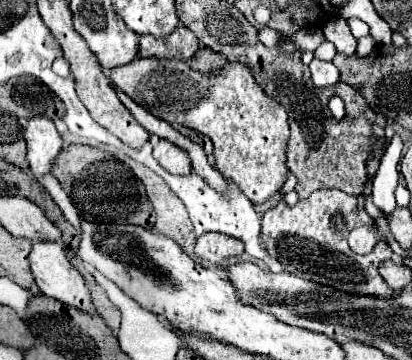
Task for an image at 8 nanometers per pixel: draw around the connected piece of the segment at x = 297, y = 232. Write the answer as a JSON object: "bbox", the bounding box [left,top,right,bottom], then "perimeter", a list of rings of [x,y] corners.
{"bbox":[261,190,393,296],"perimeter":[[[315,190],[309,198],[301,200],[295,206],[287,206],[281,198],[279,204],[263,214],[261,222],[261,238],[265,242],[267,252],[283,264],[283,268],[295,276],[305,280],[313,280],[317,284],[333,286],[353,294],[375,294],[375,296],[391,296],[393,290],[379,276],[377,266],[381,260],[391,258],[393,250],[385,240],[379,240],[375,248],[359,256],[349,250],[347,236],[357,226],[373,228],[373,218],[365,210],[365,202],[359,196],[351,196],[341,190]]]}

